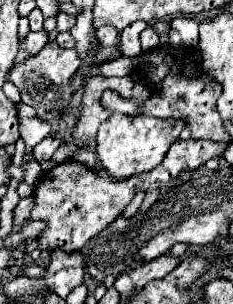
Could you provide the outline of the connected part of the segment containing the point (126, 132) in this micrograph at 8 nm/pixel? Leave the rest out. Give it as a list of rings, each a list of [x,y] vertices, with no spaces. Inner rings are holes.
[[[113,114],[105,120],[97,132],[97,156],[103,162],[107,174],[115,180],[131,178],[139,172],[153,170],[157,164],[163,162],[169,146],[179,138],[183,130],[183,120],[175,118],[151,118],[145,114],[127,116],[127,114]]]

